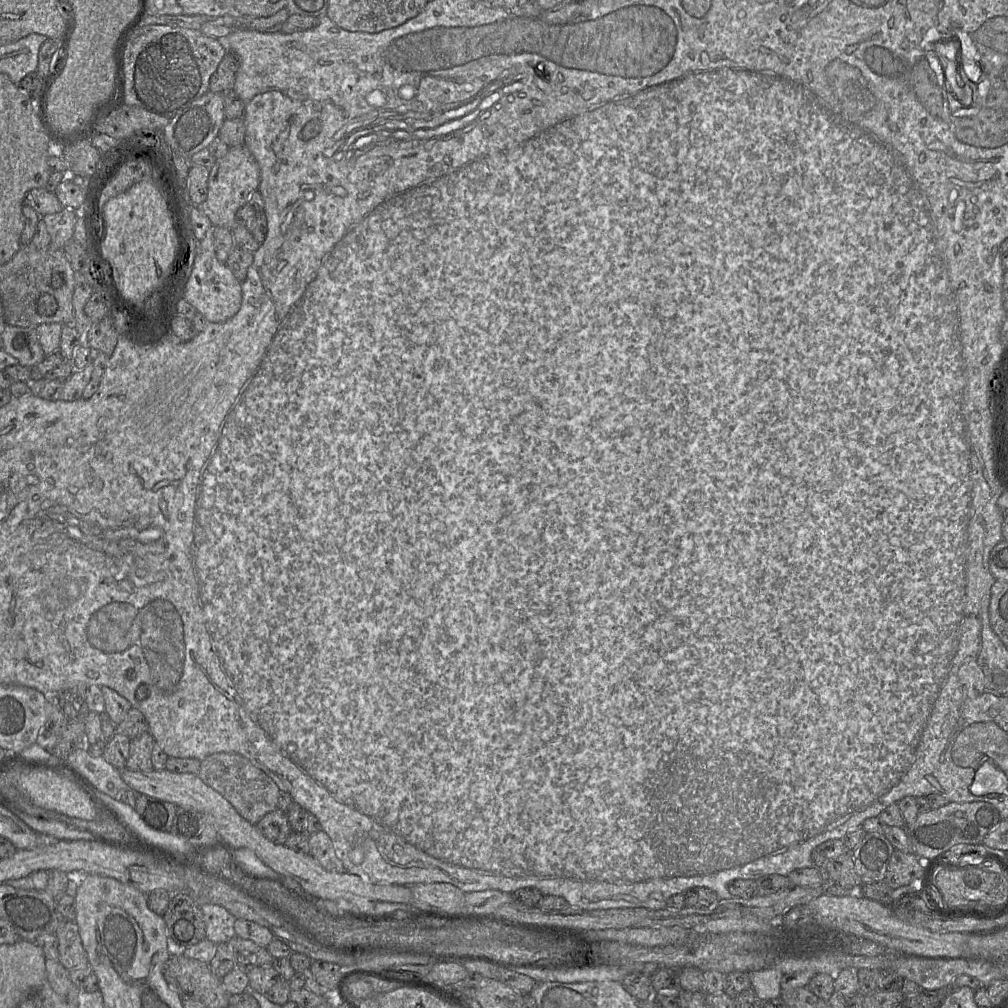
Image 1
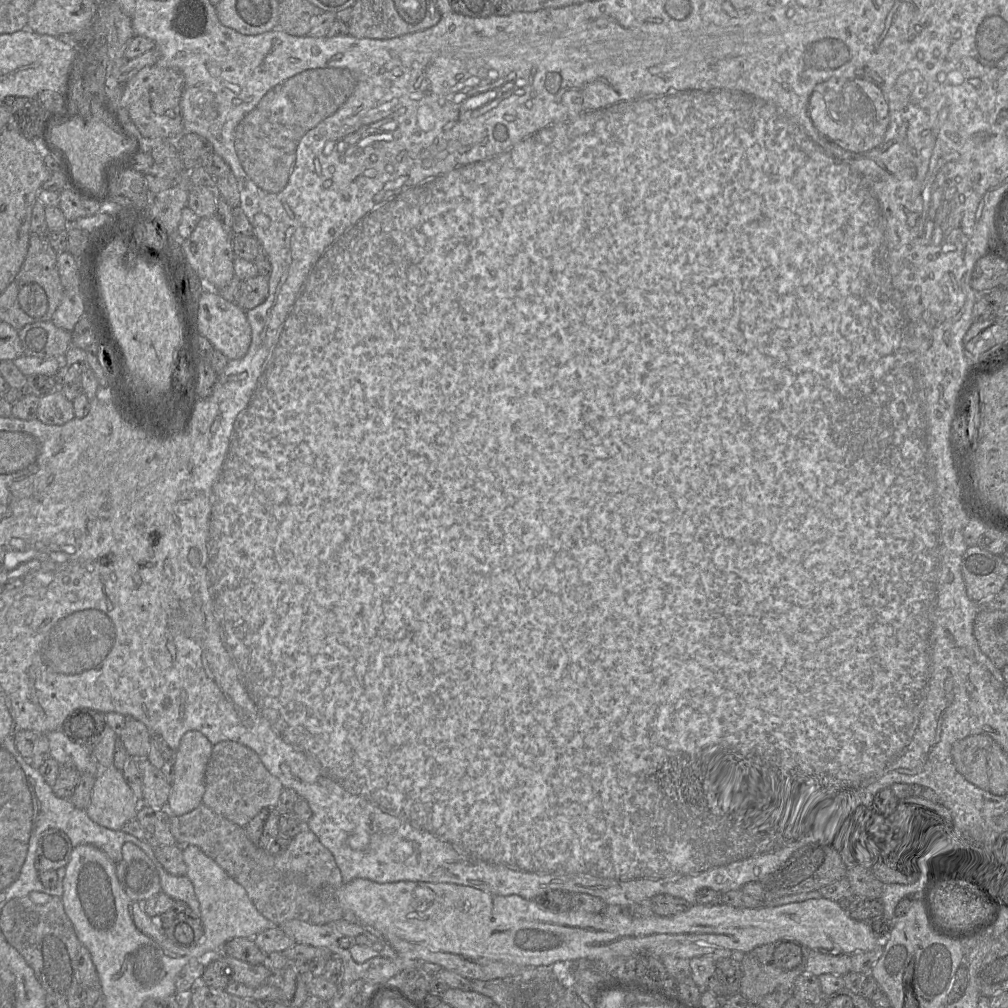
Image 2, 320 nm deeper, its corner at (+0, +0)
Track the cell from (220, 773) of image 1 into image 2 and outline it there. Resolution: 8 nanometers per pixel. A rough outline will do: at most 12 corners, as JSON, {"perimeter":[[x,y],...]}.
{"perimeter":[[213,746],[202,803],[240,827],[284,786],[256,753]]}

